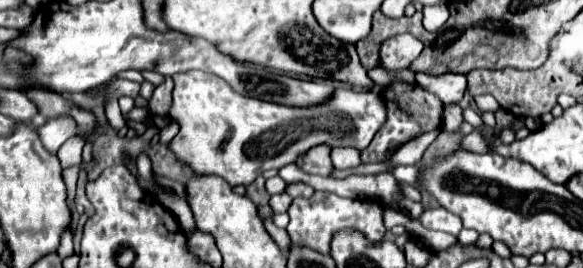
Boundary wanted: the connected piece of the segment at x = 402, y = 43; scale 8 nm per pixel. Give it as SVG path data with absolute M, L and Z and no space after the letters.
M396 35L382 43L380 61L386 69L404 69L408 67L422 51L422 43L412 35Z

